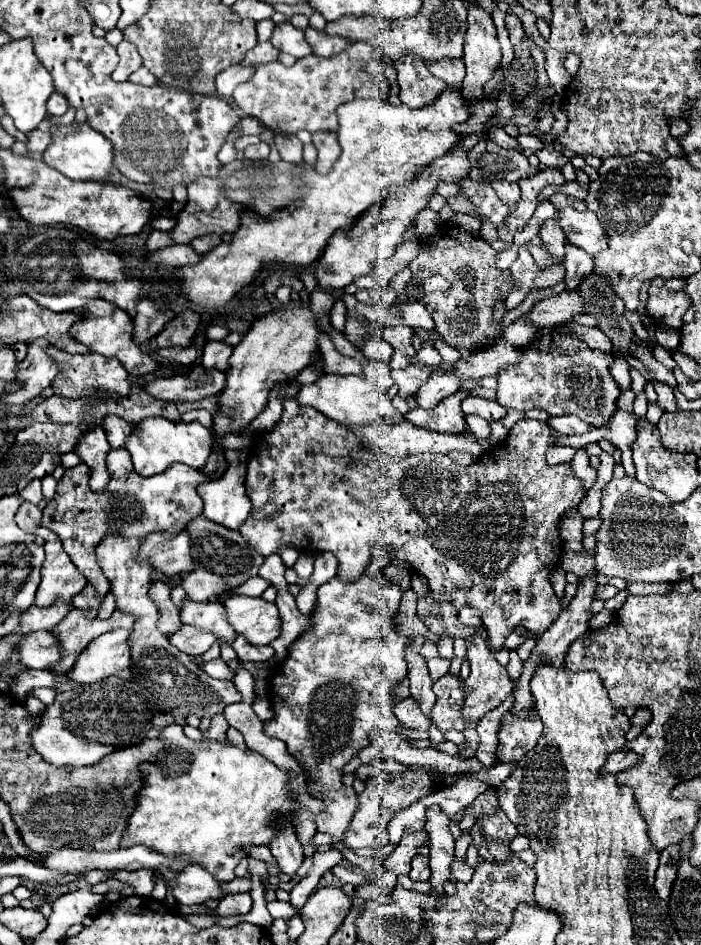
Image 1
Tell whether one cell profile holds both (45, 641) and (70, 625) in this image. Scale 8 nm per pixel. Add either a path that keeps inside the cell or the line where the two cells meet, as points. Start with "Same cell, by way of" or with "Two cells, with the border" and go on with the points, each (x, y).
Two cells, with the border (52, 632), (54, 637), (60, 641), (60, 645), (63, 645), (63, 660), (59, 662), (58, 667), (52, 670)

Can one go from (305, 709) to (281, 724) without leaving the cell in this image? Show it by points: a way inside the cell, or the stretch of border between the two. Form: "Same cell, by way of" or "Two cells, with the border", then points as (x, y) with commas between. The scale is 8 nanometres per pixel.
Same cell, by way of (300, 725)

